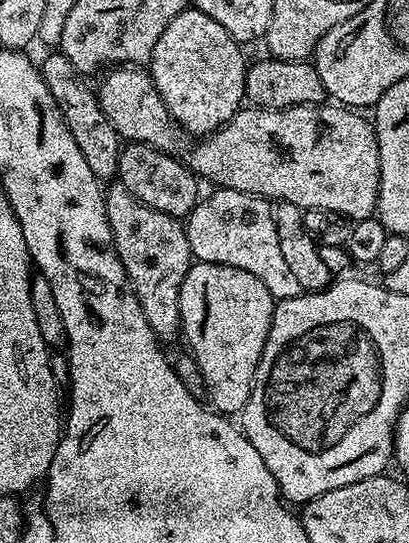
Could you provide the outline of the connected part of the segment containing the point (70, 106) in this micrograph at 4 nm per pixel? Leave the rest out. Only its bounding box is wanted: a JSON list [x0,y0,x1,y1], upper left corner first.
[39,52,123,181]

